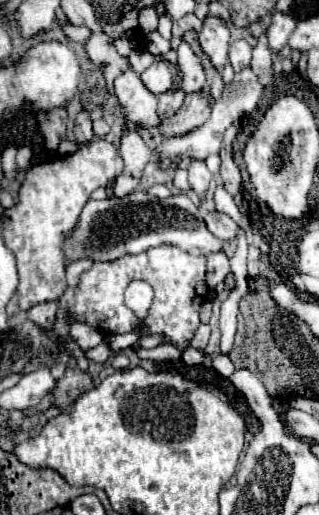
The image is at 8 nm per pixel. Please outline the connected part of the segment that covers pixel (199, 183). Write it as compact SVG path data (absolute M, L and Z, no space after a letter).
M191 159L189 167L187 167L187 173L189 173L189 185L191 185L191 189L203 199L207 189L209 189L209 183L213 179L213 175L207 169L205 161L203 159Z

